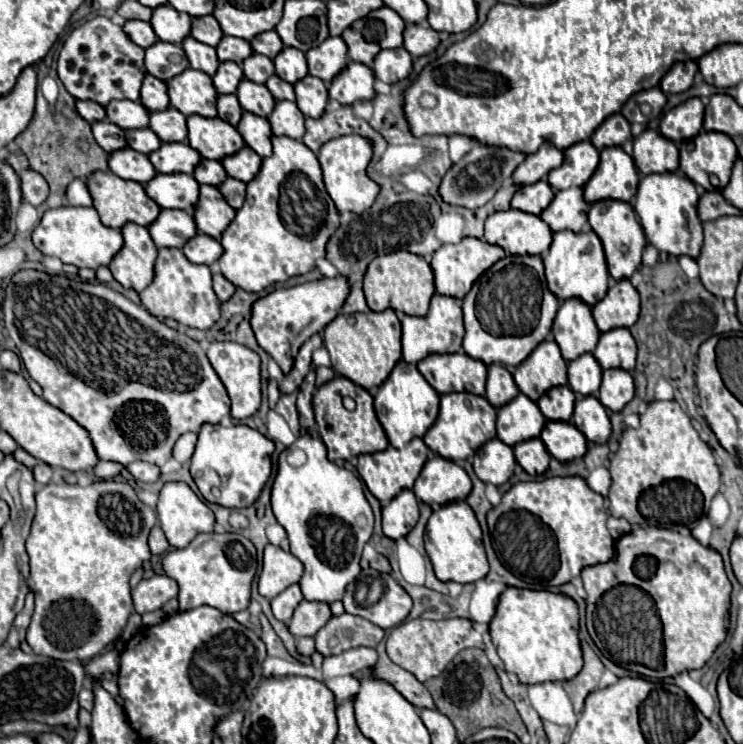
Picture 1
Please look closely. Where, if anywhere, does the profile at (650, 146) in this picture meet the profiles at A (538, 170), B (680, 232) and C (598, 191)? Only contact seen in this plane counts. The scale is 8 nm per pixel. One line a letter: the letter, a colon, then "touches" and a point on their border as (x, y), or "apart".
A: apart
B: touches (659, 172)
C: touches (634, 163)

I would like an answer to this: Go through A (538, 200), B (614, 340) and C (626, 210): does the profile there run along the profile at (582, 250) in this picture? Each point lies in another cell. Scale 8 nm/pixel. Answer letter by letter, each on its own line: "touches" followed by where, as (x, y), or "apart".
A: apart
B: apart
C: touches (603, 250)

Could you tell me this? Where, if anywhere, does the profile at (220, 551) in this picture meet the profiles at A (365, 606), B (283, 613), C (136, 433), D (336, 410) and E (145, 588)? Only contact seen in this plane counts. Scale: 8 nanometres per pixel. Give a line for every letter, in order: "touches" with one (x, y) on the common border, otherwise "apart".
A: apart
B: apart
C: apart
D: apart
E: touches (175, 582)

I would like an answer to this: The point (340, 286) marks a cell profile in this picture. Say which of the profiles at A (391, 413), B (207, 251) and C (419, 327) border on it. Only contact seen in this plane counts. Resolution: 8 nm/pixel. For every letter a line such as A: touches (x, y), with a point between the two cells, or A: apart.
A: apart
B: apart
C: apart

